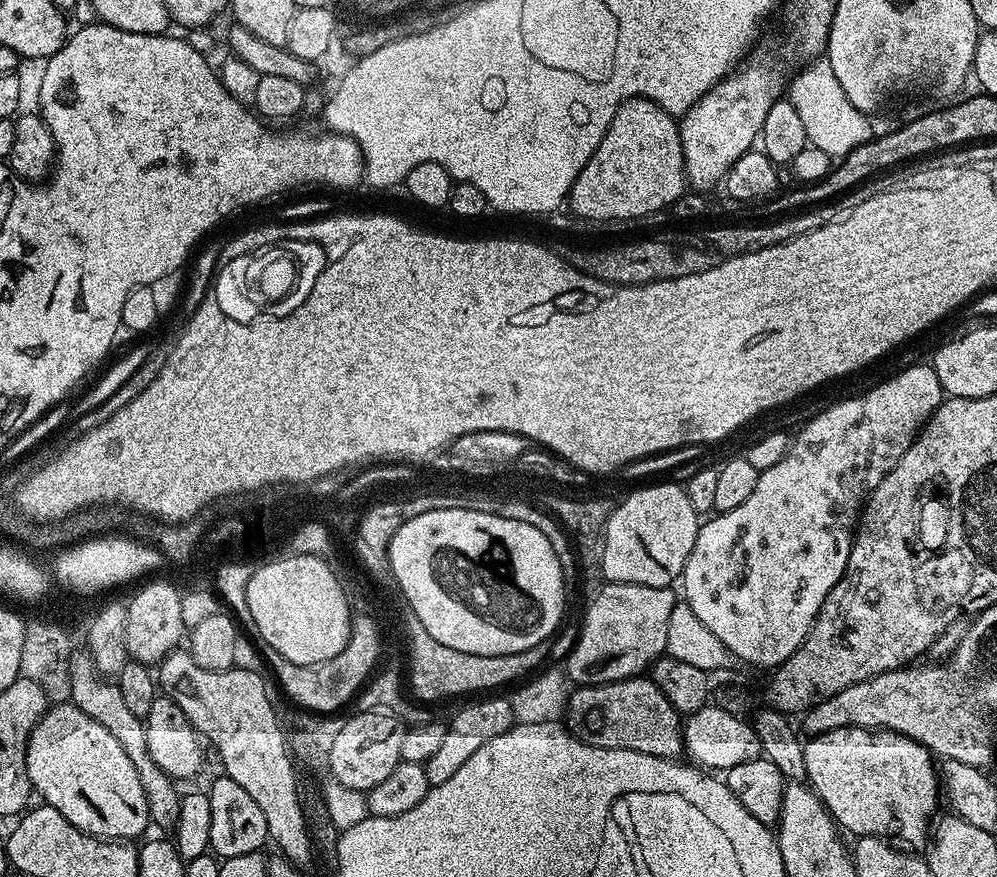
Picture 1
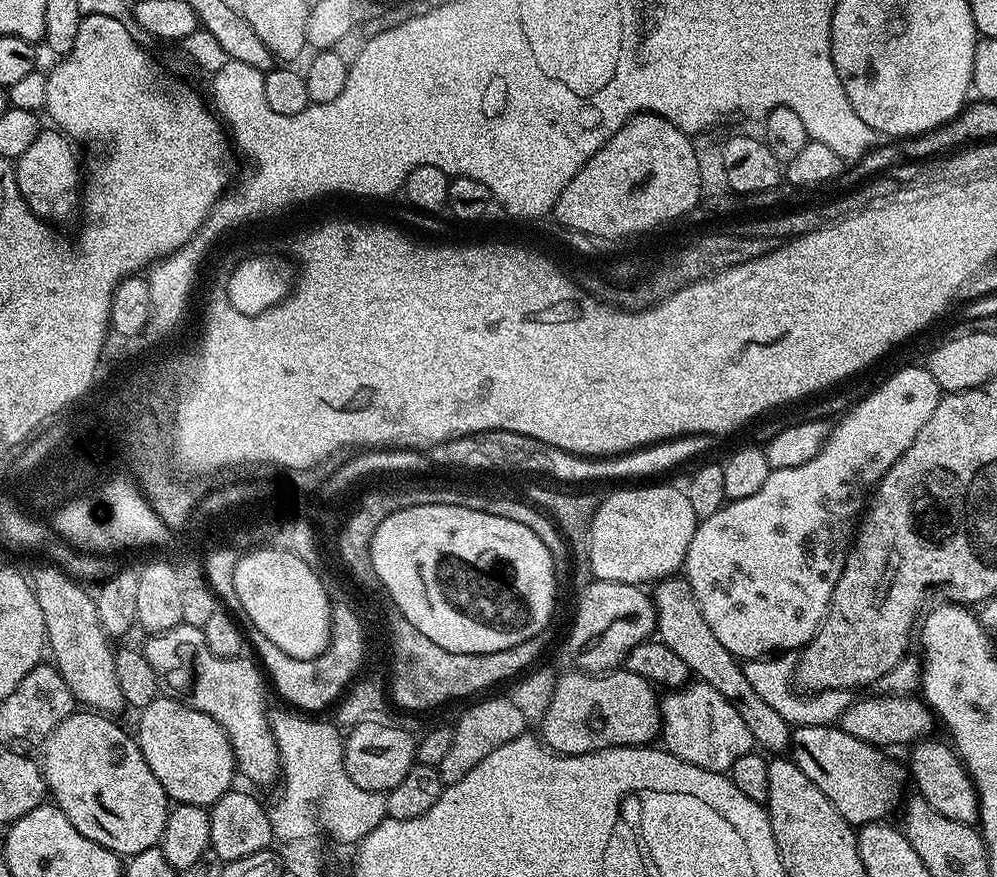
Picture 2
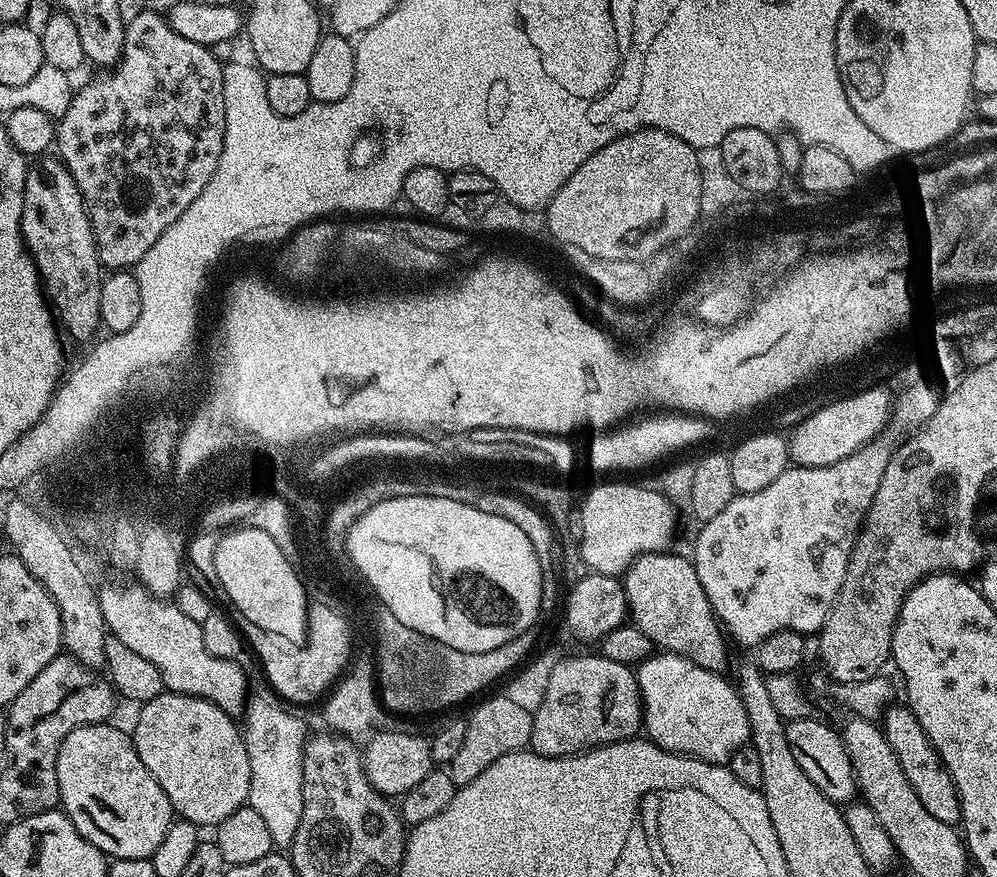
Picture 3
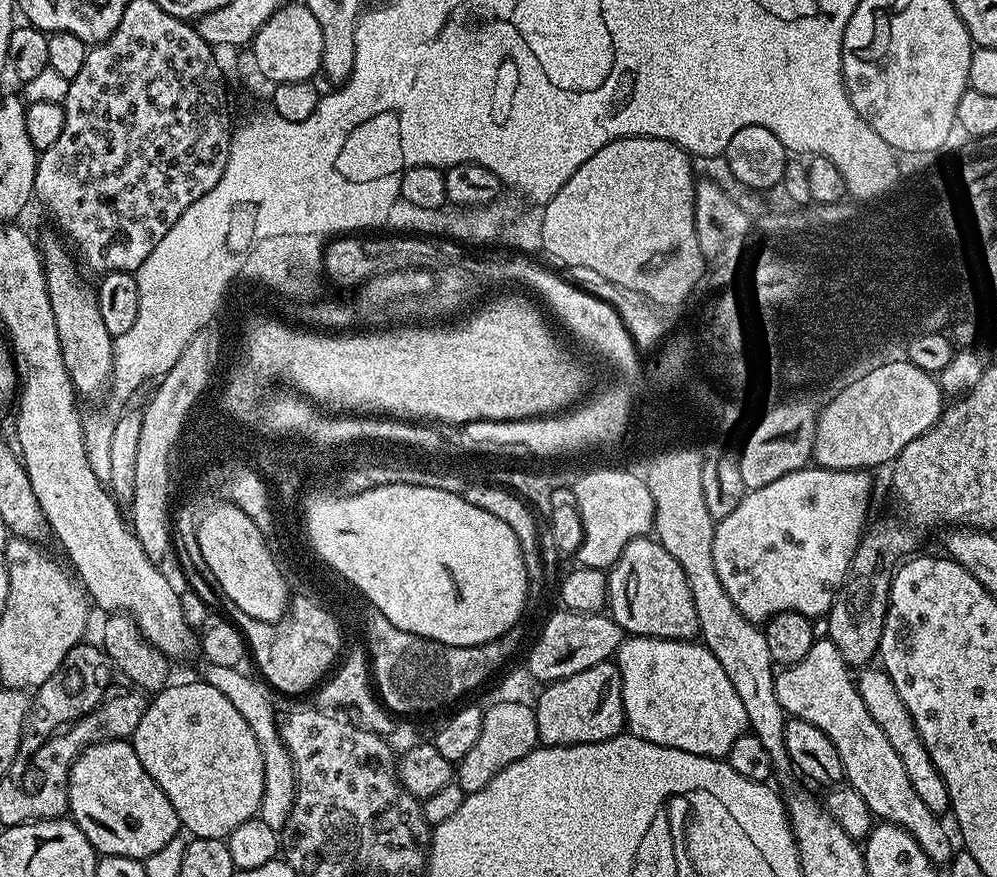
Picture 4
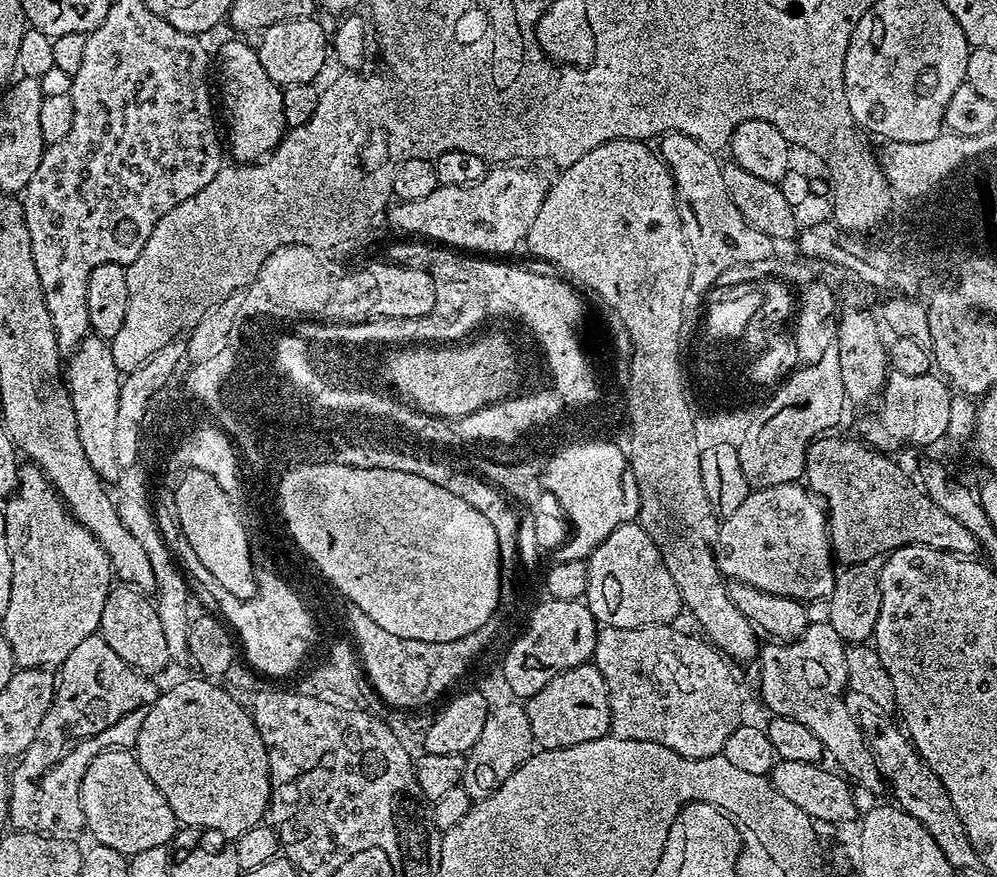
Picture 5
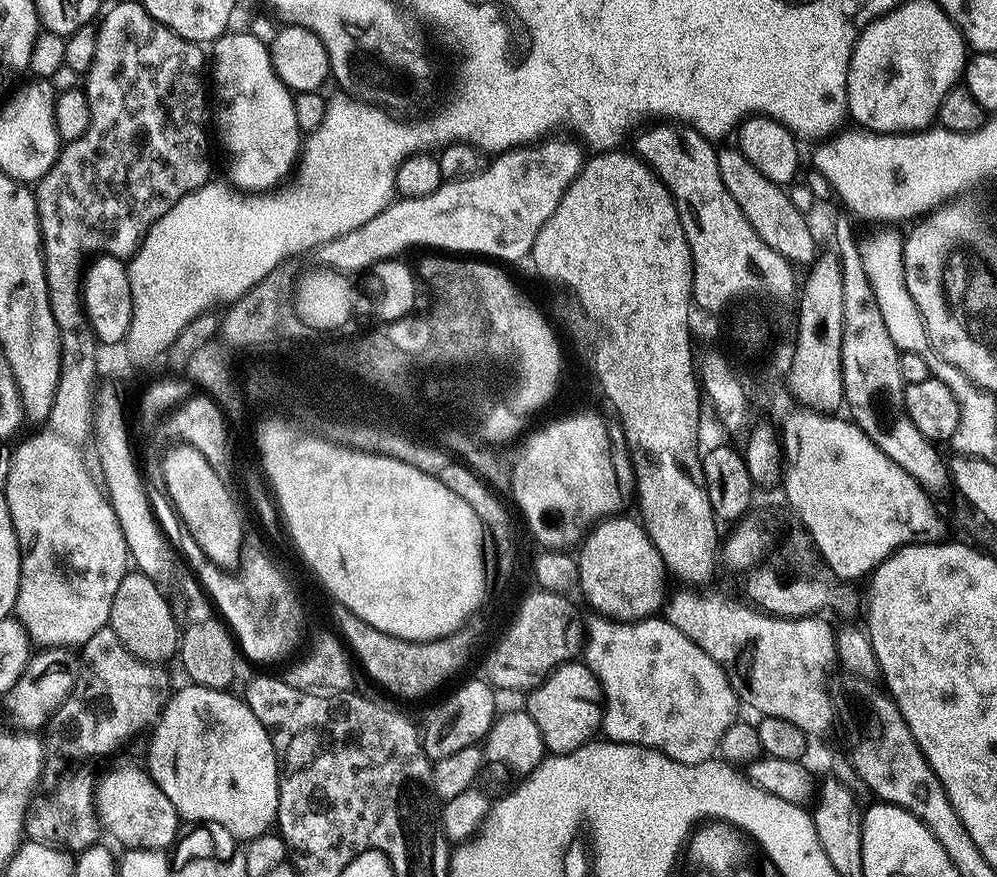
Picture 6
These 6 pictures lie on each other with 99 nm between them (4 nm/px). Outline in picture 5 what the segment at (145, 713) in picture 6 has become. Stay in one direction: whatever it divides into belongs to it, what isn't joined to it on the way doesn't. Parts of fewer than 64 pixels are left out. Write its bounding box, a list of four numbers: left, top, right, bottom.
[8,636,158,834]

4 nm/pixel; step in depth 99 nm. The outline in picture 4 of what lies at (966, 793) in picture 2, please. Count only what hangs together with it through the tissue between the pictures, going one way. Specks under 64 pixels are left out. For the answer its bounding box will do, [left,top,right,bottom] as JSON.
[855,666,952,814]

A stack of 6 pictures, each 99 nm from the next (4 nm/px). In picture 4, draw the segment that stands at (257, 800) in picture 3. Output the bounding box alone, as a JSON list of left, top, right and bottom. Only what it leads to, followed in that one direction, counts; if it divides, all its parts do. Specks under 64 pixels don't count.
[202,663,296,830]

